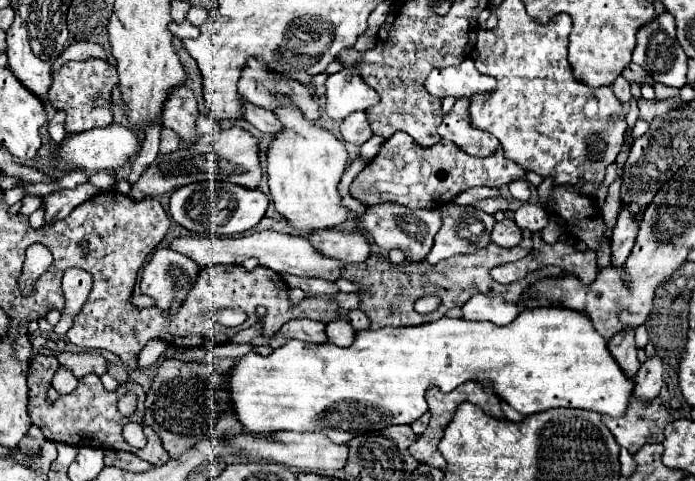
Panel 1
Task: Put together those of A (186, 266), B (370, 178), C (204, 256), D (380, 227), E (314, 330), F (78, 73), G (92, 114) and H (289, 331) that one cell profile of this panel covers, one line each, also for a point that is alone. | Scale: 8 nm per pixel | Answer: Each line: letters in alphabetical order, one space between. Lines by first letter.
A
B
C
D
E H
F G

